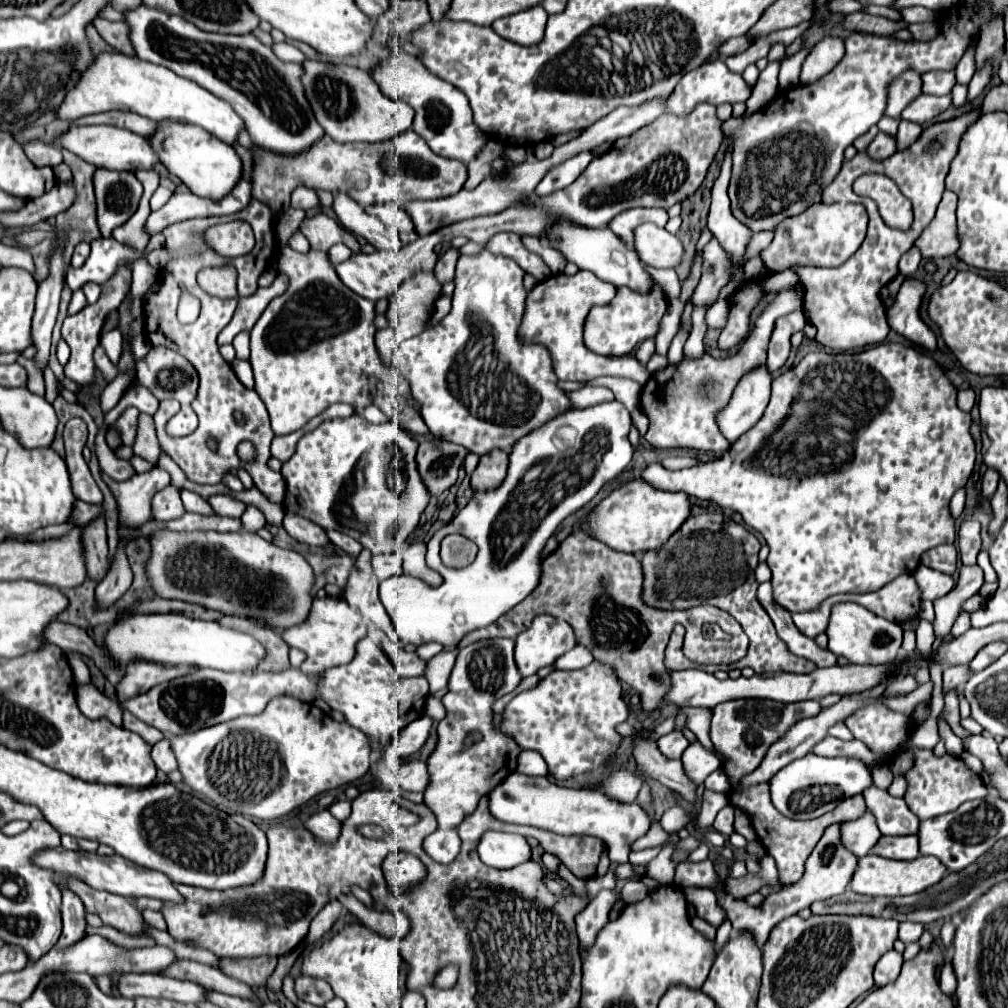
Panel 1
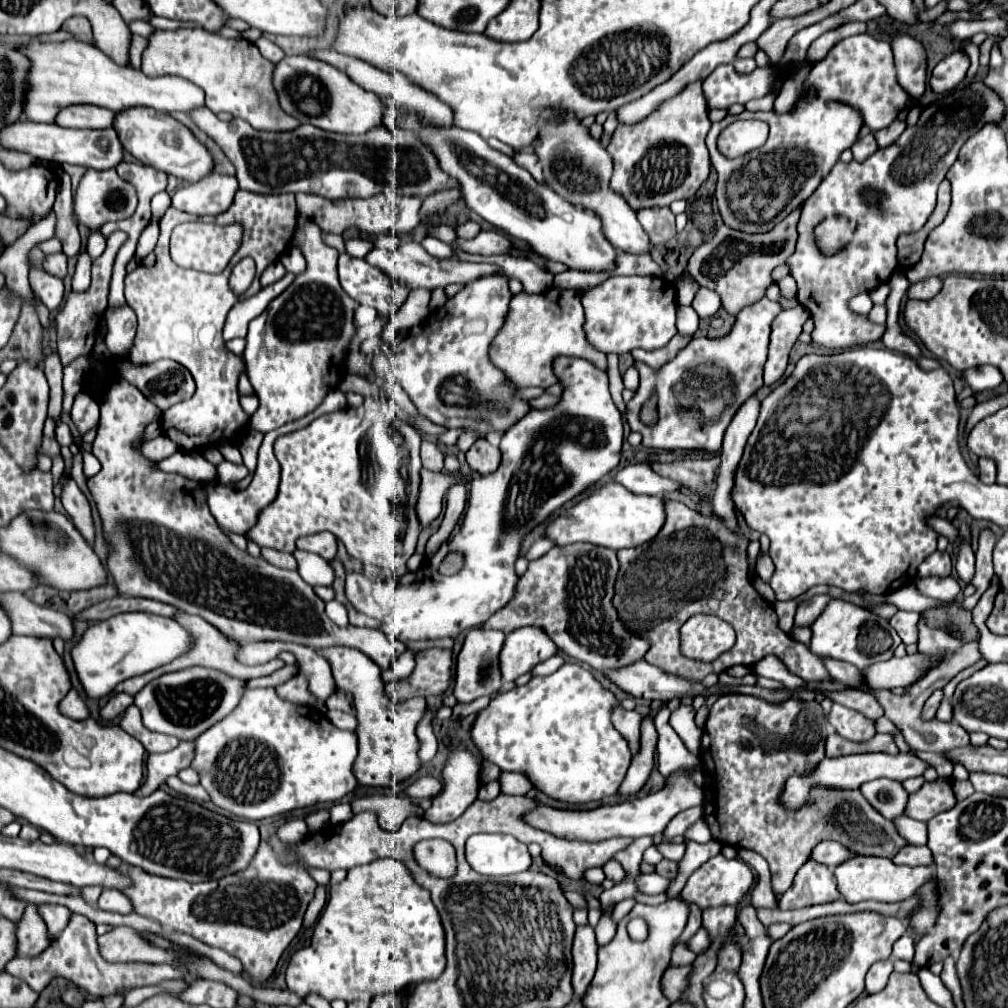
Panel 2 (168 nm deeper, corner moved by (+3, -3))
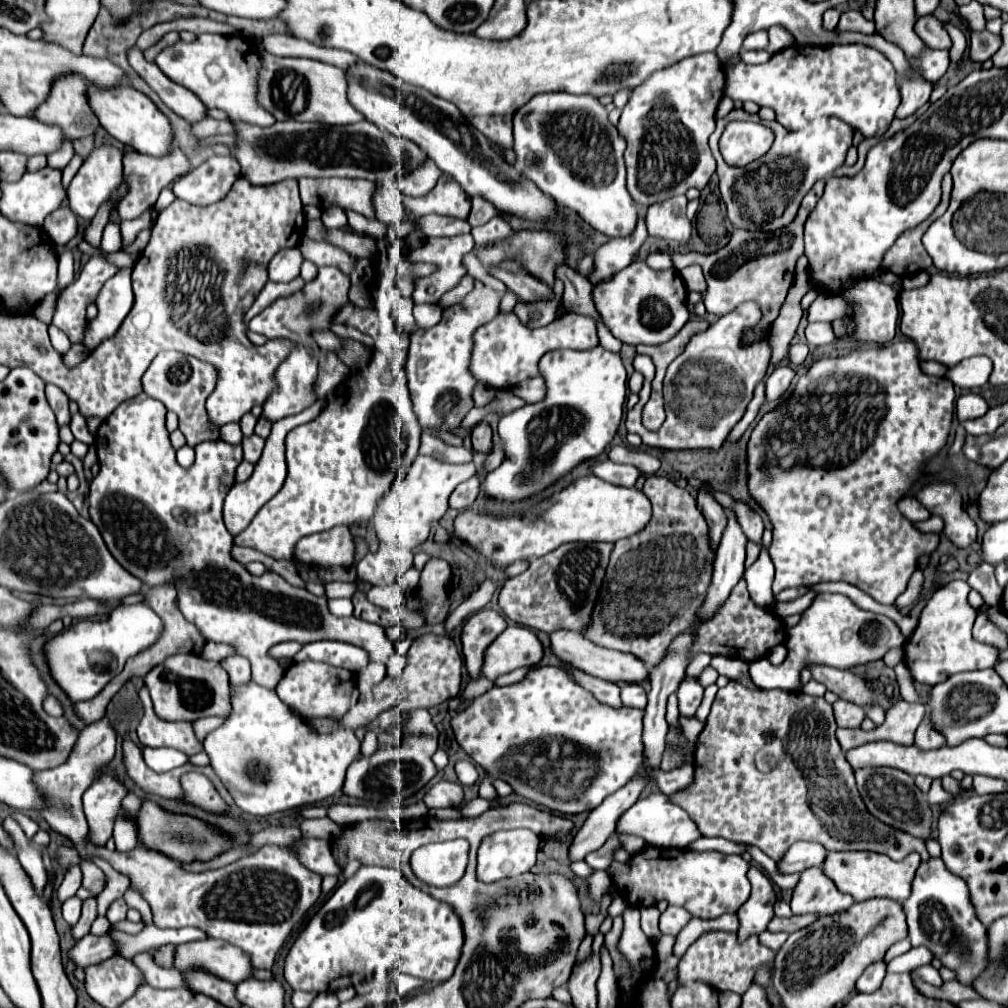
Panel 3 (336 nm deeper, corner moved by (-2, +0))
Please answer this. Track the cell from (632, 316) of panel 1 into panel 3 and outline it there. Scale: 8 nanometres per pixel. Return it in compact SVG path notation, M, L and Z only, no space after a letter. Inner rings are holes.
M633 262L609 280L593 286L593 302L601 322L623 344L663 344L689 320L687 288L675 270L653 270L645 262Z

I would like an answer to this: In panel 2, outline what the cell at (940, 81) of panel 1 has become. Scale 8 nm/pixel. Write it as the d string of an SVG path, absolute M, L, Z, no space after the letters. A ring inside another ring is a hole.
M954 51L946 55L932 71L930 77L930 87L936 93L946 93L952 91L964 77L970 67L970 57L964 51Z

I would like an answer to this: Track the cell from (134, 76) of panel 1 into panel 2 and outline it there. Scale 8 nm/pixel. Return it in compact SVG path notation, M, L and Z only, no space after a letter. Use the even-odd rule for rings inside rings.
M68 39L62 43L24 43L16 49L30 61L30 69L26 75L26 95L22 105L24 117L30 121L52 123L58 109L76 103L106 107L114 113L136 105L154 107L164 113L190 113L190 109L204 105L204 93L198 85L178 77L150 79L138 69L116 65L96 45L80 43L76 39Z

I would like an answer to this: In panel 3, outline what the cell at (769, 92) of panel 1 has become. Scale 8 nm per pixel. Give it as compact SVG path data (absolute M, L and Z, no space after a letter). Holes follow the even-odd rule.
M831 8L825 11L823 14L823 28L825 30L835 30L843 12L845 12L843 8Z

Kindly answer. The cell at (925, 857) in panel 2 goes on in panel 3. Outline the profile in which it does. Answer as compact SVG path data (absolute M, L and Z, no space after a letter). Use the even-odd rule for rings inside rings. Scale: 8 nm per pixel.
M941 858L921 862L911 896L903 902L903 910L909 924L911 944L931 948L931 952L943 960L943 966L955 970L957 980L969 986L987 964L987 928L975 918L963 878L951 874Z

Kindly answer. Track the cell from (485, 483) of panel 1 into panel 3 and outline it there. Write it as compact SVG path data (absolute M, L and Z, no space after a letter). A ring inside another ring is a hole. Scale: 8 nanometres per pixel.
M479 422L479 424L473 428L471 442L473 442L473 450L475 450L475 452L491 454L491 450L493 450L493 436L491 436L491 428L489 428L487 424Z

